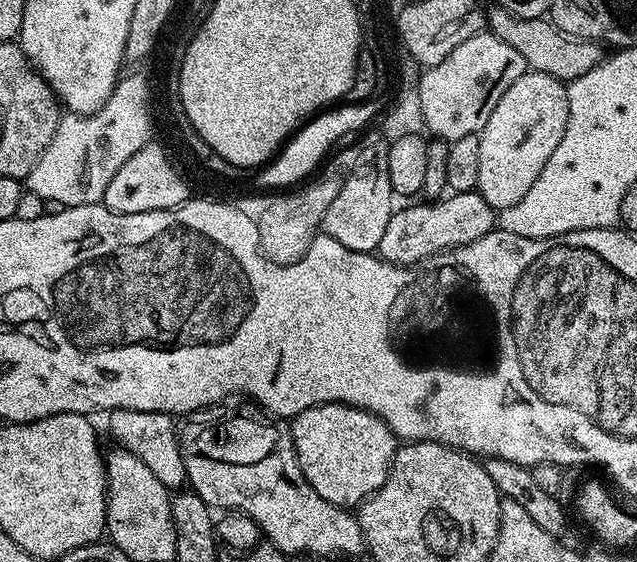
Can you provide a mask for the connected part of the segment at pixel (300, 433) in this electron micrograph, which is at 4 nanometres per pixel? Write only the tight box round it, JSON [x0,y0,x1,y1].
[288,402,400,508]

